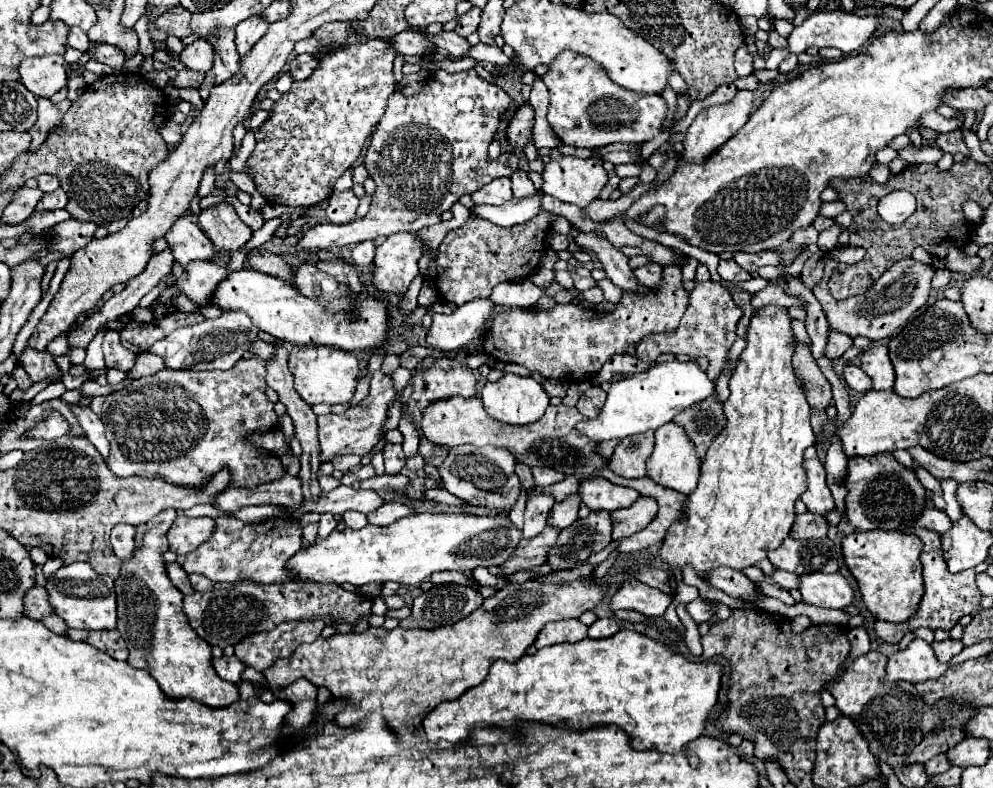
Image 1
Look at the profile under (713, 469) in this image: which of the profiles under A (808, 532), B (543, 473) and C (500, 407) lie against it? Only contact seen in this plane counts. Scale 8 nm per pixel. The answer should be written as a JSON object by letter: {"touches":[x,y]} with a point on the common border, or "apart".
{"A":{"touches":[792,525]},"B":"apart","C":"apart"}

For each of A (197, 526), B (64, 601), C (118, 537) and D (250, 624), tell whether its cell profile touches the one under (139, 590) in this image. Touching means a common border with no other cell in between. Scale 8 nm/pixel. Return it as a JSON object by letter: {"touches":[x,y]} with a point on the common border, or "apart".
{"A":{"touches":[167,532]},"B":{"touches":[116,603]},"C":{"touches":[134,544]},"D":{"touches":[191,624]}}

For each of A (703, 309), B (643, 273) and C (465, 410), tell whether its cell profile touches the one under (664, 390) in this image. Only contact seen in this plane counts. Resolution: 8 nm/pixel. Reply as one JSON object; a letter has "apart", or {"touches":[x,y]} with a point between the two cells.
{"A":{"touches":[710,377]},"B":"apart","C":{"touches":[584,433]}}

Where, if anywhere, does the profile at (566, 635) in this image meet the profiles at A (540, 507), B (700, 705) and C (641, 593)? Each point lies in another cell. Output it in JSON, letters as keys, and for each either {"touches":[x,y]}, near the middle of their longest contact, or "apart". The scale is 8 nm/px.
{"A":"apart","B":{"touches":[563,642]},"C":"apart"}

